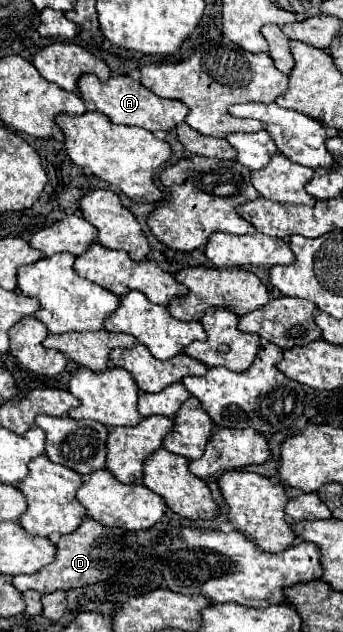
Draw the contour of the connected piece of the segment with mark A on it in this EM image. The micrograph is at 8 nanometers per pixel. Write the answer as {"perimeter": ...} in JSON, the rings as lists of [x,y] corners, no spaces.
{"perimeter":[[[83,75],[77,81],[77,87],[79,87],[79,97],[83,101],[95,103],[97,111],[109,117],[109,121],[113,121],[115,125],[135,125],[151,133],[159,133],[159,131],[171,131],[173,125],[181,123],[187,113],[185,105],[181,105],[179,101],[157,97],[155,93],[145,89],[139,81],[131,77],[123,77],[123,75],[115,75],[105,83],[97,81],[97,77],[93,75]]]}

